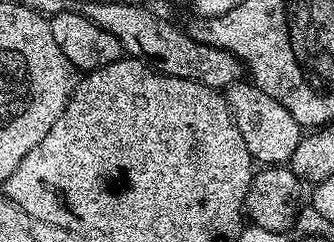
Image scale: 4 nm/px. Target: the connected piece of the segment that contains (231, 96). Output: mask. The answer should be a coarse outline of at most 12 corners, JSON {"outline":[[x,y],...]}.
{"outline":[[251,83],[226,98],[253,162],[291,162],[302,126]]}

